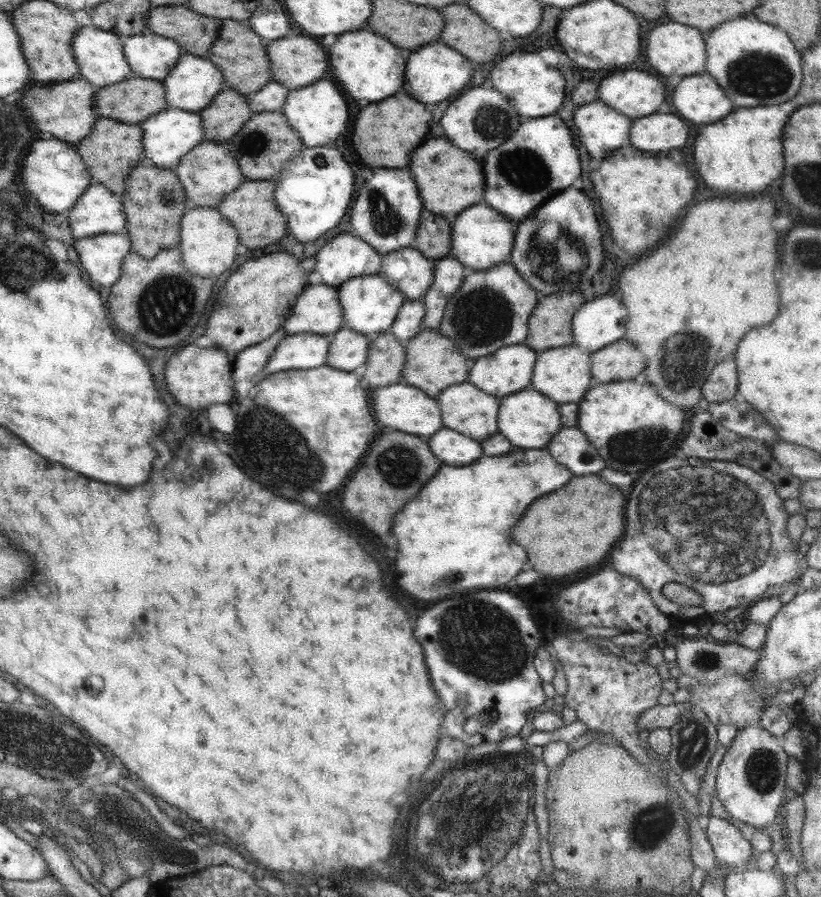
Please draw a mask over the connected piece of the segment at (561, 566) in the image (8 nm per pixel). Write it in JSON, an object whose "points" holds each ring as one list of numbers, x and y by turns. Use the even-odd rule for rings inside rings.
{"points":[[573,476,567,486,549,492,523,512,513,524,511,538,527,554,527,564,541,576,557,578,597,564,623,534,623,498,614,486,597,476],[591,508,593,518,587,518]]}

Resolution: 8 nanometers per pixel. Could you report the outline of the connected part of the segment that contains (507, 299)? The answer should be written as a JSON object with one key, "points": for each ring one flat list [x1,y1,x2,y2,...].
{"points":[[501,262,484,271,465,271,459,290,444,306,435,332,445,335,462,352,467,366,498,348,522,344,526,340,527,319,539,296,509,262]]}

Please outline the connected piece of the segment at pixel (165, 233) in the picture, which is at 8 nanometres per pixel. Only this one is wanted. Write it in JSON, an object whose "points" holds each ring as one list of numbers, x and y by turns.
{"points":[[140,164,126,176,125,195,122,196,121,204,126,218,124,233,129,238,131,251,147,260,154,258,160,250,177,246,182,214,191,209,172,168]]}

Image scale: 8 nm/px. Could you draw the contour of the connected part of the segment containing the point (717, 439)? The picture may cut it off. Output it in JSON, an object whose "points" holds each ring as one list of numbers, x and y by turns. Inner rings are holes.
{"points":[[698,406,693,407,693,410,691,410,691,418,688,420,689,432,685,434,685,437,681,438,681,442,676,447,680,454,698,459,727,461,735,465,741,464,741,466,750,468,753,472,768,480,774,486,776,495,781,497,781,500,785,501,789,500,789,498,798,498,801,480,791,476,786,470,783,470,772,459,769,449,765,447,763,442,743,437,723,428,716,420,713,420,713,417,707,410,704,411]]}

